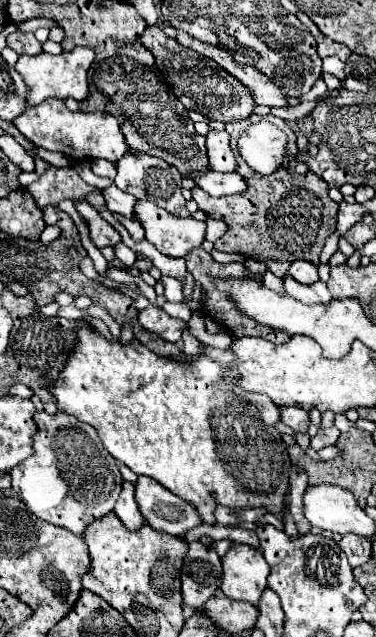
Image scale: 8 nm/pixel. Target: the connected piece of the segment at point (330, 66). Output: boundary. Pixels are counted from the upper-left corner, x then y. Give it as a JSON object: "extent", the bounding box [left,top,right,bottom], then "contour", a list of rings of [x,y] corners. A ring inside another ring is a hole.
{"extent":[322,58,344,78],"contour":[[[324,58],[322,62],[324,62],[324,66],[322,66],[324,72],[334,74],[336,78],[342,78],[344,76],[344,62],[340,58]]]}

